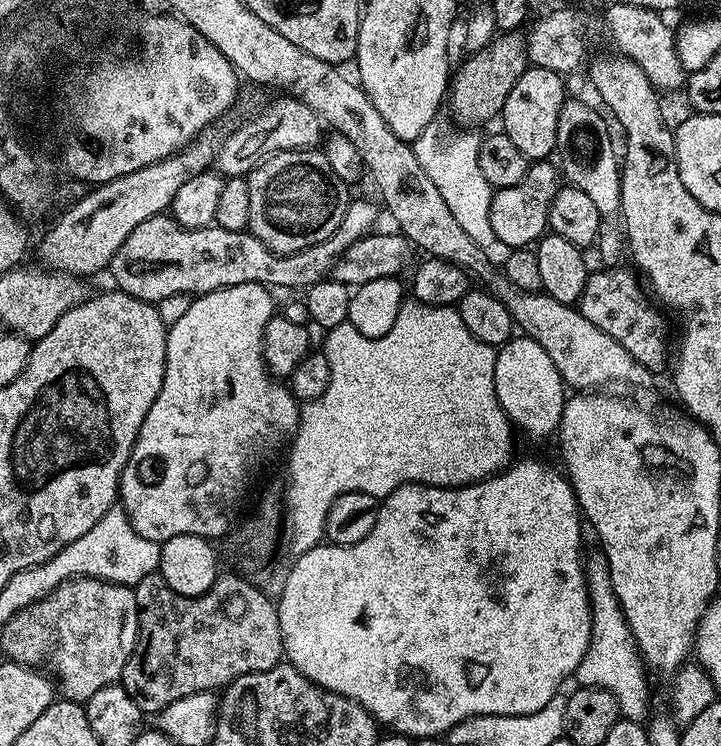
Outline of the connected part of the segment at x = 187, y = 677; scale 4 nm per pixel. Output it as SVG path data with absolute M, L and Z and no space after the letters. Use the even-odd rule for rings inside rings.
M159 572L154 574L146 574L146 578L142 578L142 582L138 582L134 586L136 593L136 605L140 607L138 614L138 634L136 636L136 645L130 654L130 658L126 662L126 666L122 670L119 683L123 684L126 694L130 694L130 698L134 698L134 702L138 702L140 711L145 714L158 714L166 706L170 706L170 702L178 702L178 698L186 698L190 694L198 694L199 692L216 692L223 690L232 684L240 676L246 674L254 674L262 670L270 670L275 664L281 663L285 659L284 643L282 642L282 626L278 622L278 610L276 604L263 592L260 588L255 588L248 580L243 580L240 576L228 572L217 575L216 580L205 593L196 597L184 597L182 594L175 593L160 576Z

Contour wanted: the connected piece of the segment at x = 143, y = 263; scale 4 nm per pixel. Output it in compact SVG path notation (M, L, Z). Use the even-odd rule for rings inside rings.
M352 198L348 202L348 213L330 238L301 252L281 256L269 250L247 230L235 232L215 226L184 228L171 215L161 214L146 218L146 222L135 227L122 246L118 246L110 273L116 283L113 285L119 291L149 302L170 298L170 294L192 296L239 284L262 284L272 290L306 290L310 285L325 279L335 266L336 259L376 227L375 206L368 200Z

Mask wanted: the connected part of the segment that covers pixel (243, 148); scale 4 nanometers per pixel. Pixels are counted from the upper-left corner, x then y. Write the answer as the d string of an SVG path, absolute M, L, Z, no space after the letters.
M299 98L276 100L265 112L249 118L240 124L227 137L221 139L220 148L214 161L215 171L225 178L234 176L247 177L248 173L269 156L277 156L280 152L293 152L299 148L315 149L316 144L326 133L326 121L310 106L303 104Z

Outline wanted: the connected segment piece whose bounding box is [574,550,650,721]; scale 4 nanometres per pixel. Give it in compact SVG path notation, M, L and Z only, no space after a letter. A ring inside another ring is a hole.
M595 550L583 557L584 578L588 581L588 600L592 604L592 629L590 644L580 665L576 667L574 680L585 688L601 688L614 698L620 707L620 715L626 720L643 721L648 712L648 679L644 661L636 645L634 634L624 617L622 606L614 594L610 582L610 566L603 550Z

